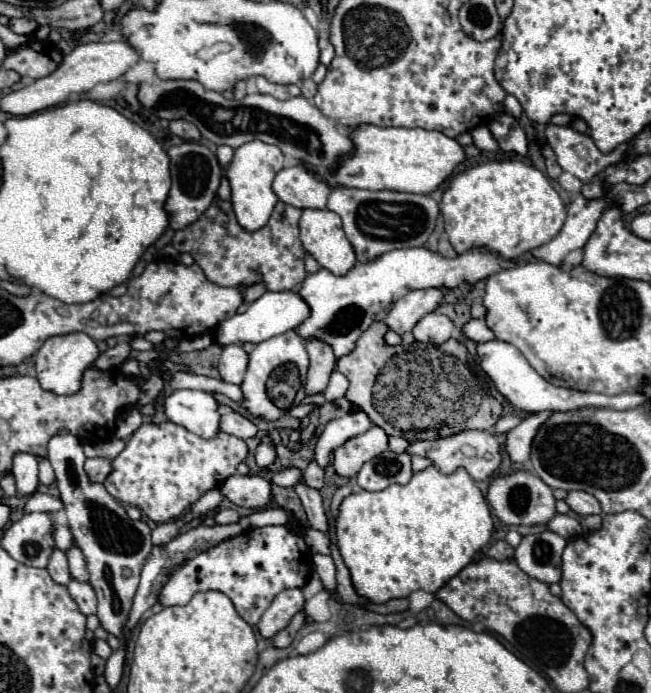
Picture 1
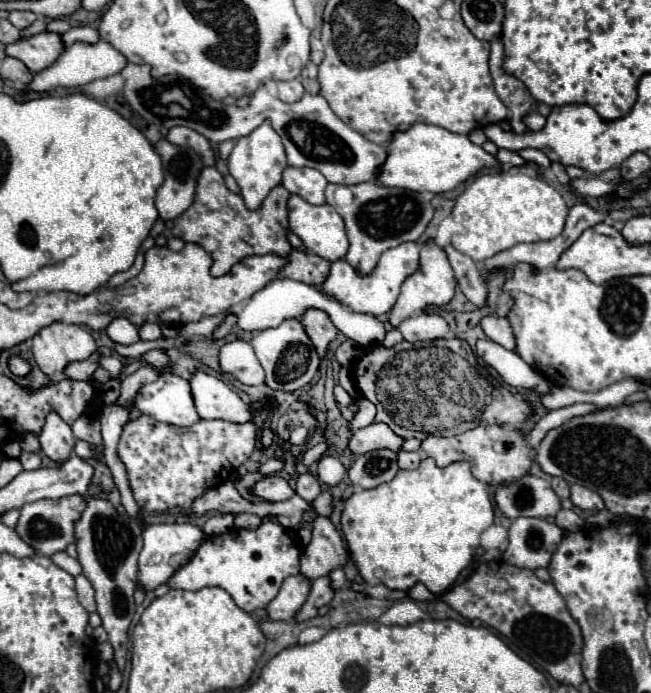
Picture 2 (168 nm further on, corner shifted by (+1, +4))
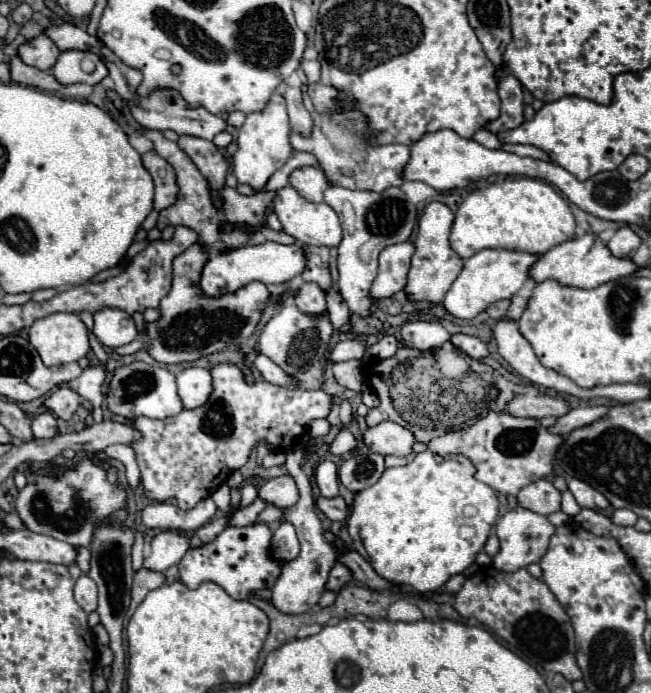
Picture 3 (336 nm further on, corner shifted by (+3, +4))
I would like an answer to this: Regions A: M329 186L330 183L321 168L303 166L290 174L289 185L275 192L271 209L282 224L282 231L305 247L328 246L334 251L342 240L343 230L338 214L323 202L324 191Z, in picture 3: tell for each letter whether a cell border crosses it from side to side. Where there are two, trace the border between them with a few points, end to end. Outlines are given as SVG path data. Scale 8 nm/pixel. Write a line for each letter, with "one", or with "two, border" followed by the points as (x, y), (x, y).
A: two, border (289, 185), (310, 201), (322, 201)

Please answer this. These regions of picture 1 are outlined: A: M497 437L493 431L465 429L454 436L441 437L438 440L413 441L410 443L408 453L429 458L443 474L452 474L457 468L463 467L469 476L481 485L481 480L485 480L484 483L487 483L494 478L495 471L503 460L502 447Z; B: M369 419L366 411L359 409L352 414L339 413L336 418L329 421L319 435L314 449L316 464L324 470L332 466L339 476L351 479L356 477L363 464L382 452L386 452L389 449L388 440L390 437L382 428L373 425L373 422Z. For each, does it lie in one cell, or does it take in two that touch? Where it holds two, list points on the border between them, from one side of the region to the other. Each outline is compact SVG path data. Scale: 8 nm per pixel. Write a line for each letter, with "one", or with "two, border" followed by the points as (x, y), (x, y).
A: one
B: two, border (373, 426), (358, 435), (350, 437), (339, 445), (332, 453), (330, 458), (331, 465)

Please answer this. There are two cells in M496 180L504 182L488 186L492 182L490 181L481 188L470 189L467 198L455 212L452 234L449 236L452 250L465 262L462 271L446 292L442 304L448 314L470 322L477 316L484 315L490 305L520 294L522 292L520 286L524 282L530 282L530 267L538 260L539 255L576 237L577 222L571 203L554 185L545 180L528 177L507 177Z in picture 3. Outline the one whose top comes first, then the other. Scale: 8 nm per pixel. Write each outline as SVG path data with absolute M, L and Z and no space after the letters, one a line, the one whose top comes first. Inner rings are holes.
M507 177L496 180L504 182L496 182L496 184L488 186L492 182L490 181L481 188L470 189L467 198L455 212L449 243L460 258L466 261L467 258L484 249L503 249L541 255L554 246L576 237L577 222L571 209L571 203L554 185L545 180L528 177Z
M503 249L480 250L474 256L467 258L462 271L446 292L442 300L446 312L471 322L477 316L484 315L490 305L520 294L522 292L520 286L524 282L530 282L530 267L538 260L538 257L539 255Z

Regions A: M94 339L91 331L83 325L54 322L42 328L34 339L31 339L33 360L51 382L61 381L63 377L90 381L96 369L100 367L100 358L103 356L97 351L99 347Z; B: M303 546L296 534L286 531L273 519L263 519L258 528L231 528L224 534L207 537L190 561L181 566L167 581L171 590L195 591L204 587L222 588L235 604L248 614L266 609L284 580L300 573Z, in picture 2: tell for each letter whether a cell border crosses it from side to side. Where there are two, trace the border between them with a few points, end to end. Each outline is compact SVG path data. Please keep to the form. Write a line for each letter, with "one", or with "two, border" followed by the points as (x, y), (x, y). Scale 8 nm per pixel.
A: two, border (96, 351), (84, 359), (72, 361), (63, 370), (65, 376)
B: one

